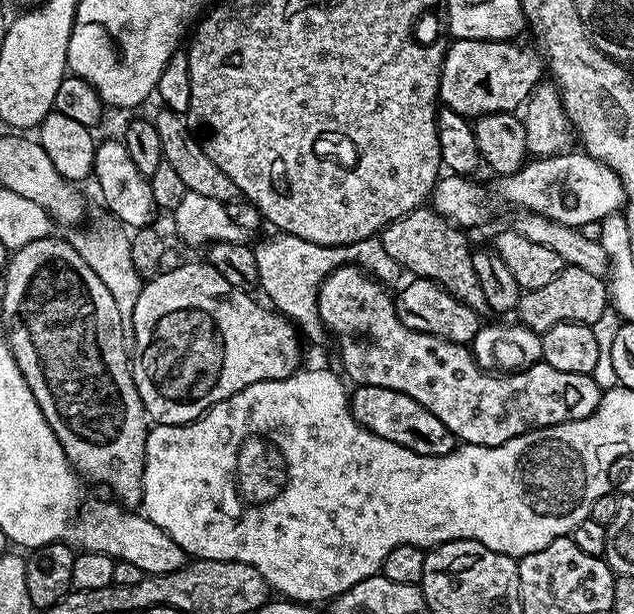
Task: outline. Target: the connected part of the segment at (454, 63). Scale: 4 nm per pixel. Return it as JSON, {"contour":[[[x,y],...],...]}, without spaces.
{"contour":[[[456,39],[445,52],[441,65],[440,101],[444,109],[476,120],[483,114],[507,114],[524,107],[529,95],[542,81],[543,58],[532,45],[516,46],[516,41],[486,42]]]}

